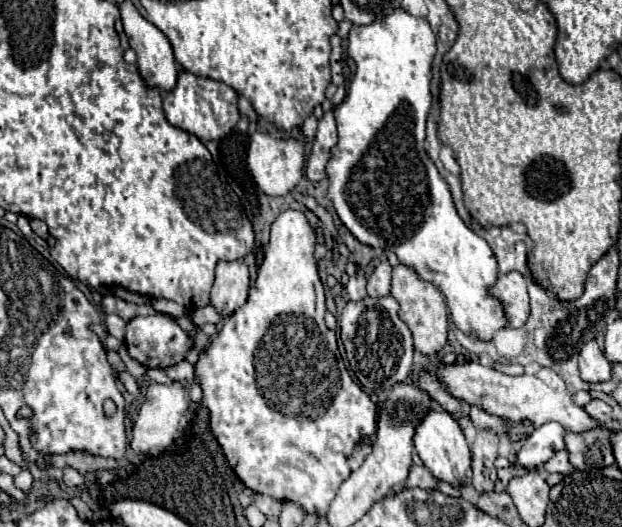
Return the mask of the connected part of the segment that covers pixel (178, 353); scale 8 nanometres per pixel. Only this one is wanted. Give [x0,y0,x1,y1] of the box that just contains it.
[124,315,190,369]

